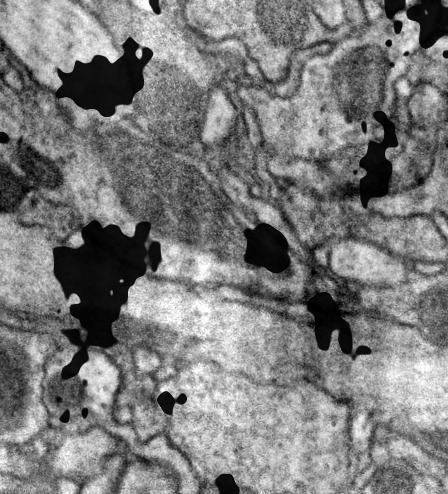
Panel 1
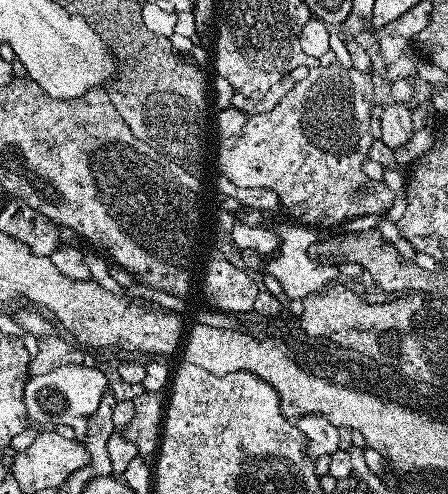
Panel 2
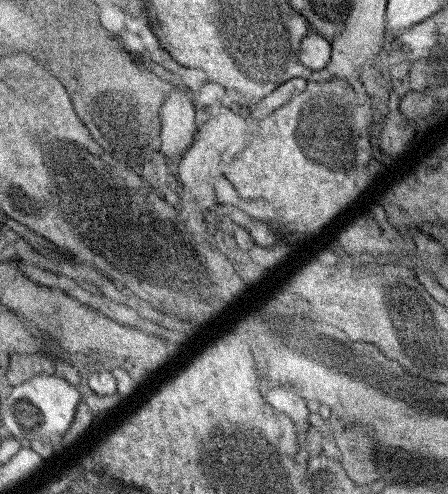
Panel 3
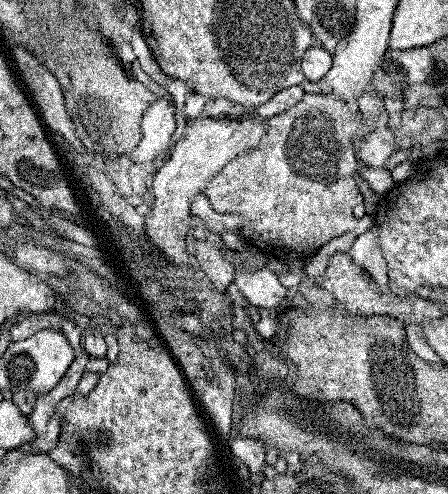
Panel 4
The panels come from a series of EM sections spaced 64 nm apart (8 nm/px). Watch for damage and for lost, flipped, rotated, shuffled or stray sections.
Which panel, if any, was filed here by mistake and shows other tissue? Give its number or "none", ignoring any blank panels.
none

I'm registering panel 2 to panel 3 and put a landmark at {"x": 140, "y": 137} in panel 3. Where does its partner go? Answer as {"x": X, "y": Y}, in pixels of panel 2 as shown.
{"x": 191, "y": 139}

